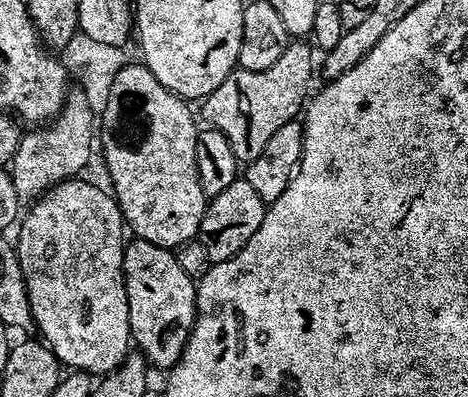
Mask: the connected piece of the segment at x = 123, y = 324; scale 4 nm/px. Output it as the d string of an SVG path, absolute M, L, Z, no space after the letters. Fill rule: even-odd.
M82 177L65 179L29 204L30 212L21 216L16 227L16 252L37 334L53 351L59 364L66 366L67 363L67 368L101 377L116 369L132 350L128 293L122 272L124 220L113 194L105 186L97 187L84 180Z

